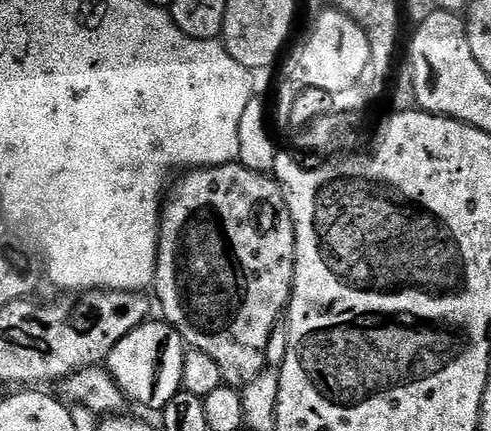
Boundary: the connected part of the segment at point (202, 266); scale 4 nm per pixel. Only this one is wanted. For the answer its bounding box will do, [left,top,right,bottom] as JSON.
[153,163,295,390]

